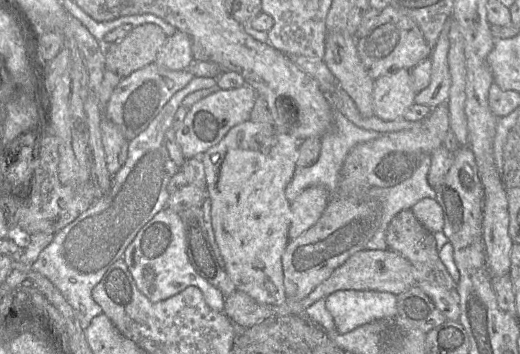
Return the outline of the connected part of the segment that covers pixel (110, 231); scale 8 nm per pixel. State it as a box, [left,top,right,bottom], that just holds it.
[32,77,217,330]

